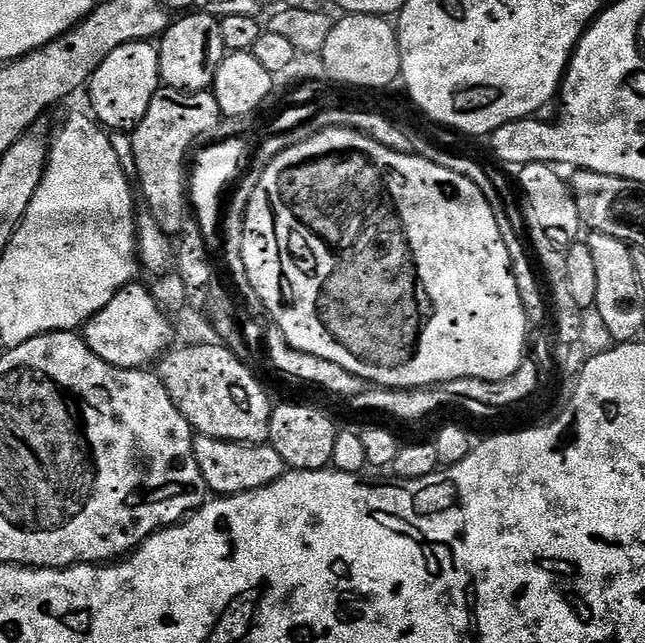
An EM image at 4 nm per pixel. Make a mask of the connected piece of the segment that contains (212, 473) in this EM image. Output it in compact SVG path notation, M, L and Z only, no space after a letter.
M201 435L195 437L195 442L194 454L198 458L202 478L209 493L216 496L237 496L270 486L275 480L282 478L286 471L282 454L278 454L278 450L274 450L271 443L239 444Z

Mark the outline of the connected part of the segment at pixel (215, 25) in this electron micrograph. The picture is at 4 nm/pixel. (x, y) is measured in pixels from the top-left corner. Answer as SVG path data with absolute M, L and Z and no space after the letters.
M196 10L173 19L164 35L159 37L158 47L161 81L167 87L183 92L209 91L226 55L220 20L207 10Z

